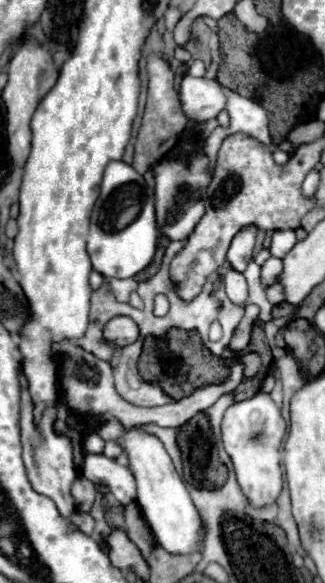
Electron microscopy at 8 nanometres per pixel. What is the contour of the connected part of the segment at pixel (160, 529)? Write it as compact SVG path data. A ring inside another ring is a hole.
M102 420L98 434L104 440L116 440L122 444L130 458L130 470L136 476L138 484L138 498L136 502L142 508L144 518L148 520L158 546L162 546L170 554L194 554L204 550L204 538L202 538L202 520L200 514L180 480L178 472L174 470L172 460L168 458L162 442L156 436L150 436L142 432L140 428L124 430L124 426L116 420Z

